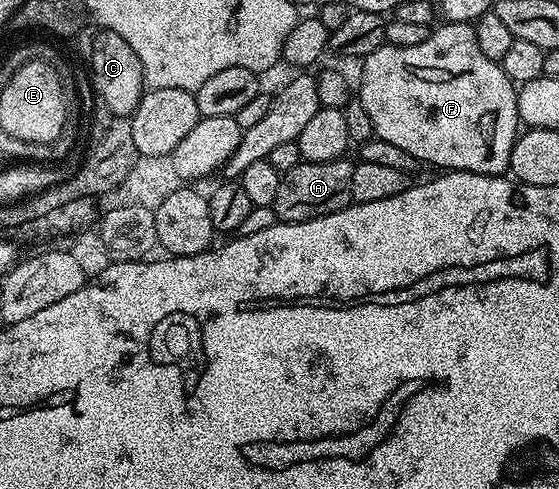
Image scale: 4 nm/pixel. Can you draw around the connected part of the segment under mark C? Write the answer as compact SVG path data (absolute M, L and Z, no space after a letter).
M89 24L77 35L75 45L81 49L81 58L89 69L89 82L93 85L98 100L113 113L113 116L132 115L147 87L143 76L143 64L139 64L139 56L135 56L131 44L127 44L127 40L123 40L123 36L118 36L116 32Z

